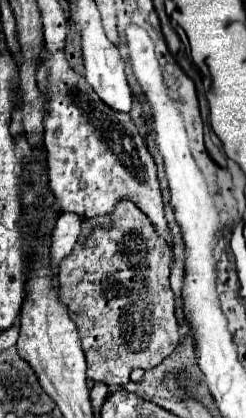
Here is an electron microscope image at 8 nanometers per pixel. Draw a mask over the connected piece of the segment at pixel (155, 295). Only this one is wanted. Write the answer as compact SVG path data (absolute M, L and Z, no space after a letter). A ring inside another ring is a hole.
M118 203L110 217L112 229L94 229L82 245L78 243L72 253L62 259L58 277L60 301L68 307L68 315L78 327L82 349L86 353L86 377L118 389L130 381L130 373L136 367L144 371L152 369L176 349L178 323L174 317L174 293L170 289L172 249L134 203Z

